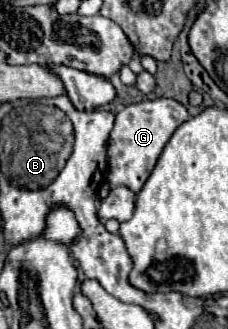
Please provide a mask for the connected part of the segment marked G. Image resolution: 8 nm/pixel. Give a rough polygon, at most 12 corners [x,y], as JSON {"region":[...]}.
{"region":[[174,99],[124,107],[108,139],[108,181],[138,193],[188,117]]}

